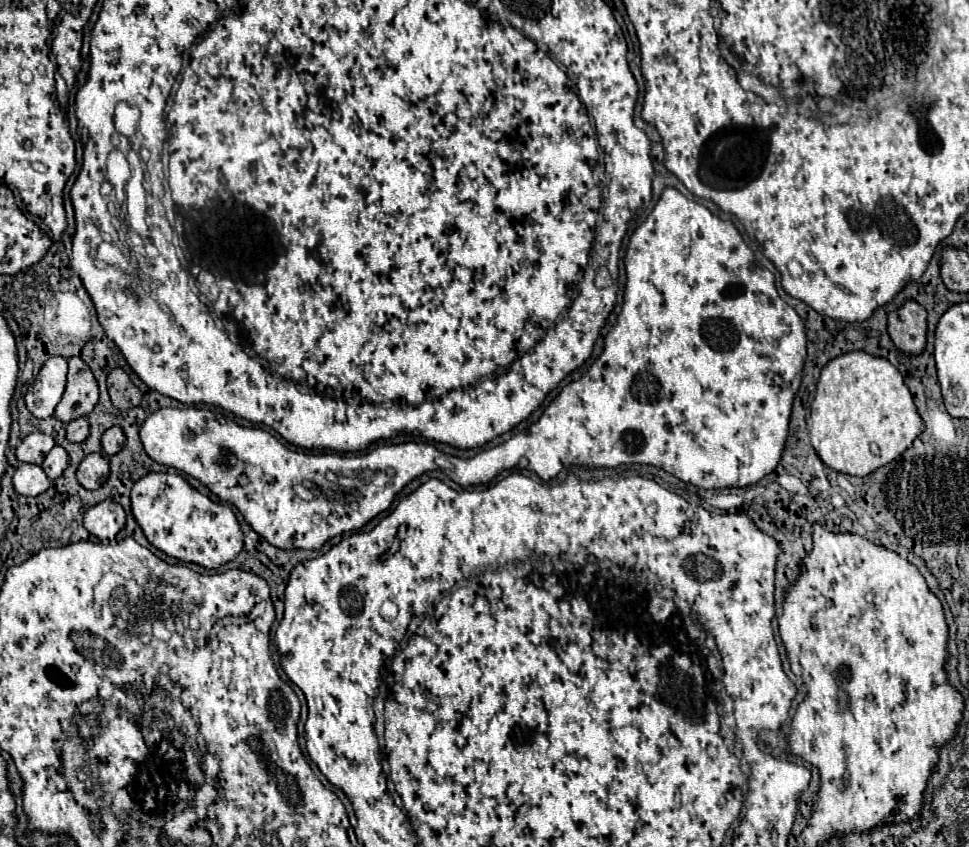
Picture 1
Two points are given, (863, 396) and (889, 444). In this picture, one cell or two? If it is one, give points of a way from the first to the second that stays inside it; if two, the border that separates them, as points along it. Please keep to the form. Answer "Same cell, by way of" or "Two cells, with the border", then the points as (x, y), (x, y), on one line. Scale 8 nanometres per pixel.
Same cell, by way of (885, 441)

